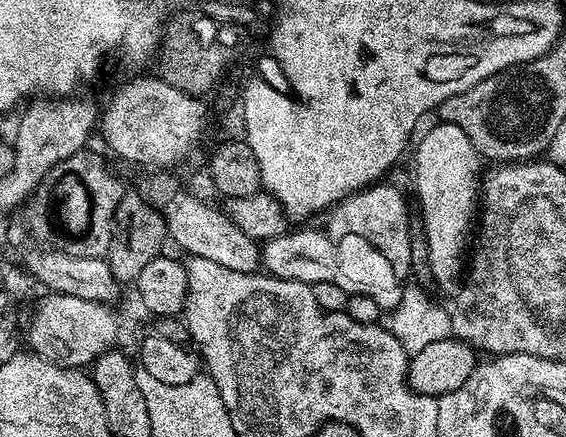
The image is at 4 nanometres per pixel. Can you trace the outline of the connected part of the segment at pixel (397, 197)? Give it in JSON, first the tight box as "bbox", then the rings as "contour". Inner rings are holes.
{"bbox":[327,184,411,275],"contour":[[[374,184],[344,198],[328,211],[329,226],[327,233],[333,240],[338,240],[349,233],[365,237],[375,249],[383,253],[394,266],[397,275],[410,273],[411,240],[409,239],[410,207],[405,207],[406,195],[392,184]]]}

